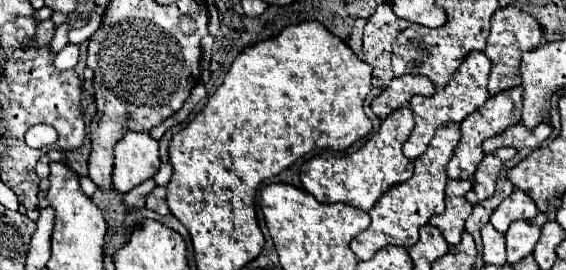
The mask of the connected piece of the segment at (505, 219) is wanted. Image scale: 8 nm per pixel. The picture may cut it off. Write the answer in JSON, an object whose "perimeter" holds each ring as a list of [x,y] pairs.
{"perimeter":[[[514,189],[510,197],[506,197],[498,207],[496,211],[490,215],[490,223],[494,225],[494,229],[498,229],[500,233],[506,233],[508,225],[518,221],[518,219],[524,219],[524,221],[530,221],[534,215],[538,213],[534,201],[520,189]]]}

